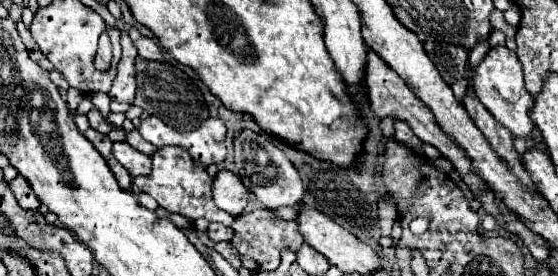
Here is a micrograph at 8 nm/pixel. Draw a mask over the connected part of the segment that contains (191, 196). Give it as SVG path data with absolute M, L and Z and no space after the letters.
M182 147L156 149L156 153L152 155L152 173L142 175L142 177L132 177L132 183L140 191L154 197L156 203L170 213L180 213L188 219L204 217L210 223L218 221L224 225L232 225L232 221L234 221L234 217L230 213L226 213L214 205L212 193L210 193L212 177L206 173L204 165L194 165L194 159Z

